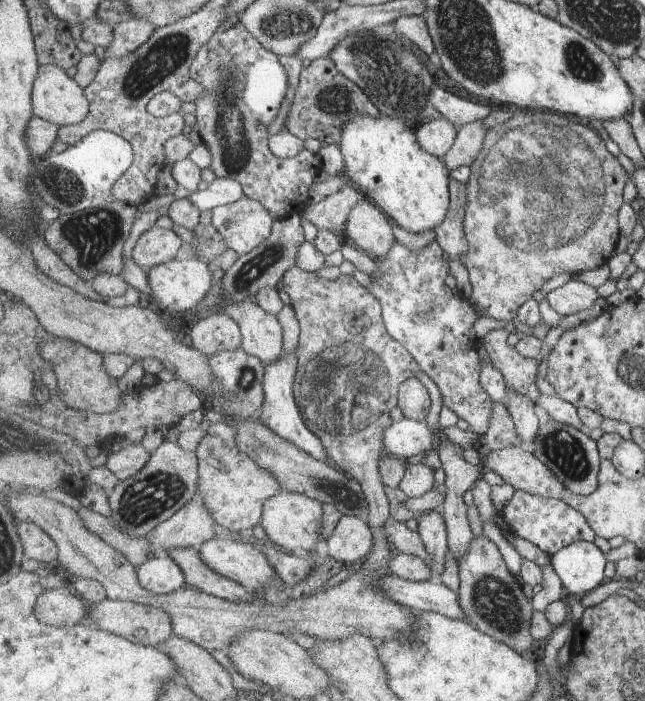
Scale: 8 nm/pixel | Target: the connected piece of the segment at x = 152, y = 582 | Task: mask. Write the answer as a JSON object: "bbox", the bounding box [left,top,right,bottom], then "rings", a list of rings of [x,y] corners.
{"bbox":[137,555,187,595],"rings":[[[168,555],[153,556],[137,570],[143,588],[157,595],[172,594],[187,586],[182,568]]]}

